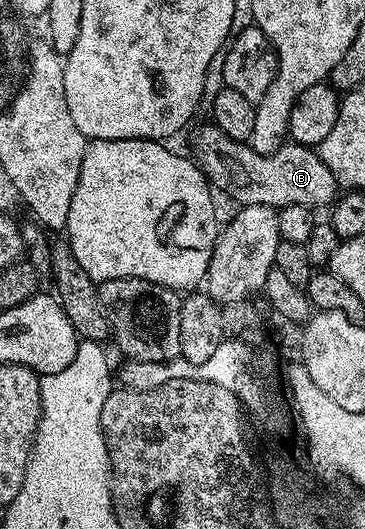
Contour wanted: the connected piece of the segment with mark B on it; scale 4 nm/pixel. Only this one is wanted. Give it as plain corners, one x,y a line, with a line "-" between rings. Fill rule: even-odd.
206,124
193,138
191,157
197,163
198,168
205,173
210,187
217,192
222,190
227,197
234,198
238,207
259,204
280,208
299,204
310,208
318,208
317,206
329,208
332,207
339,194
337,177
331,172
331,168
327,168
327,164
323,164
323,160
317,155
316,149
307,146
286,144
274,154
260,154
244,142
231,140
231,136
227,136
227,132
223,132
218,126

